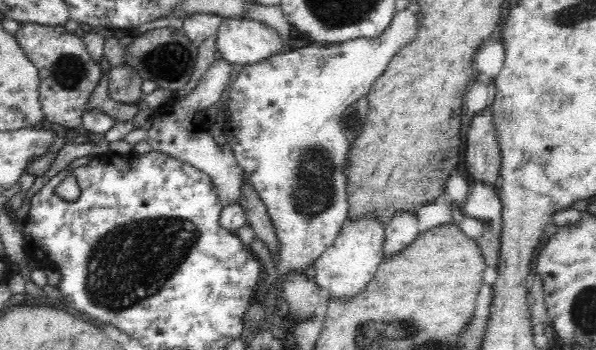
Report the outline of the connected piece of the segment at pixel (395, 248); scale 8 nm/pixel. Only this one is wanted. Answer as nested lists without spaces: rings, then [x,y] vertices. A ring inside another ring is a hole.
[[[407,211],[396,213],[385,225],[383,239],[383,258],[398,255],[404,251],[420,233],[417,216]]]

